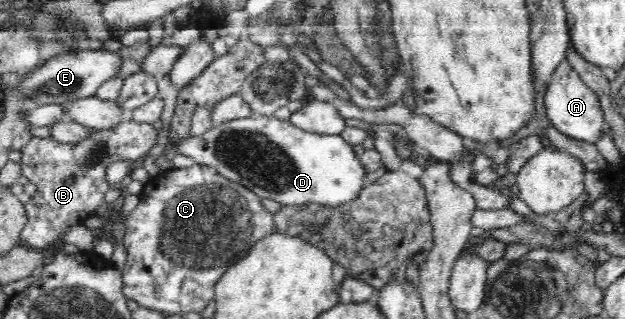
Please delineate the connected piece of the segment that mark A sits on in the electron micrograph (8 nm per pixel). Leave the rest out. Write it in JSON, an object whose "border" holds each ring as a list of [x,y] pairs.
{"border":[[[564,58],[553,71],[544,92],[544,109],[550,124],[563,135],[586,143],[598,142],[605,133],[605,111],[598,96],[582,81],[578,72]]]}

